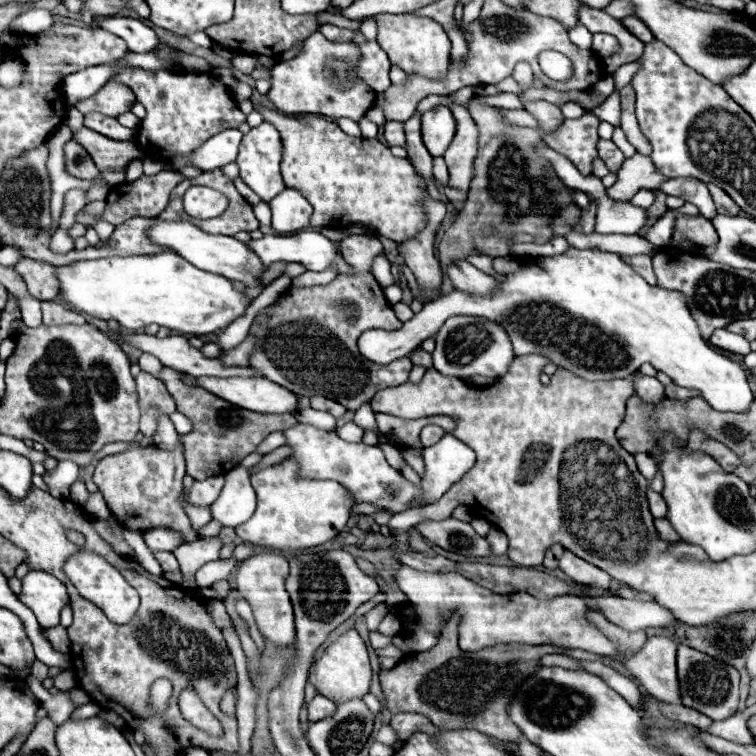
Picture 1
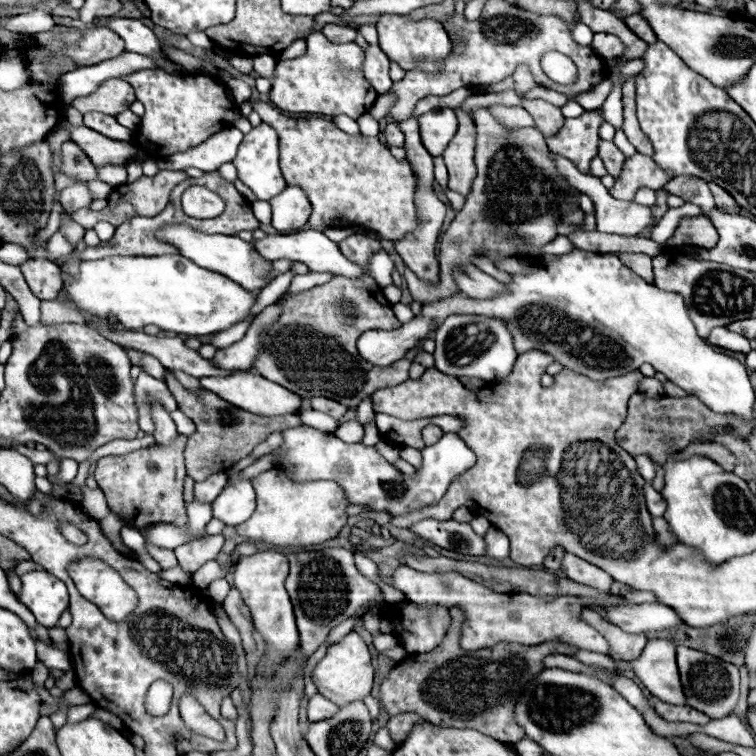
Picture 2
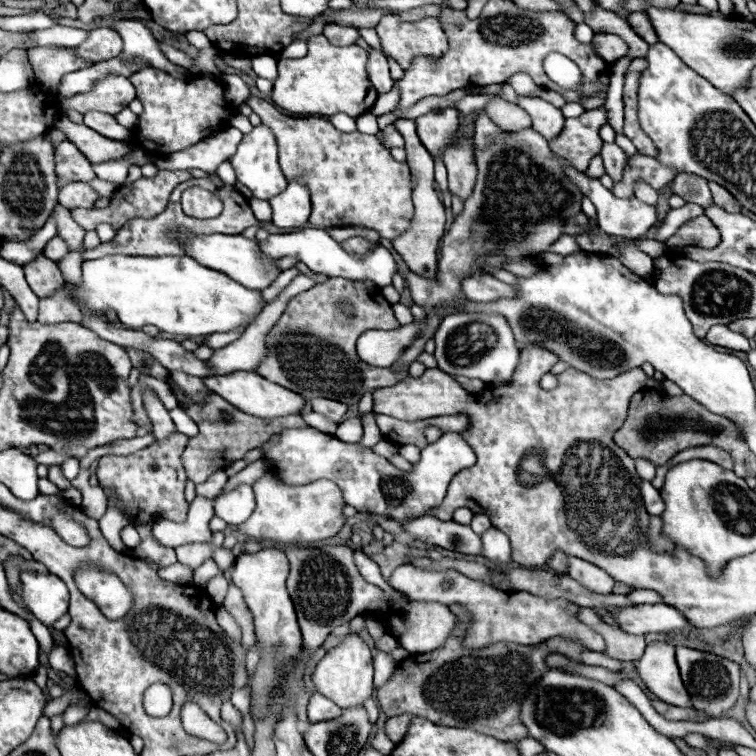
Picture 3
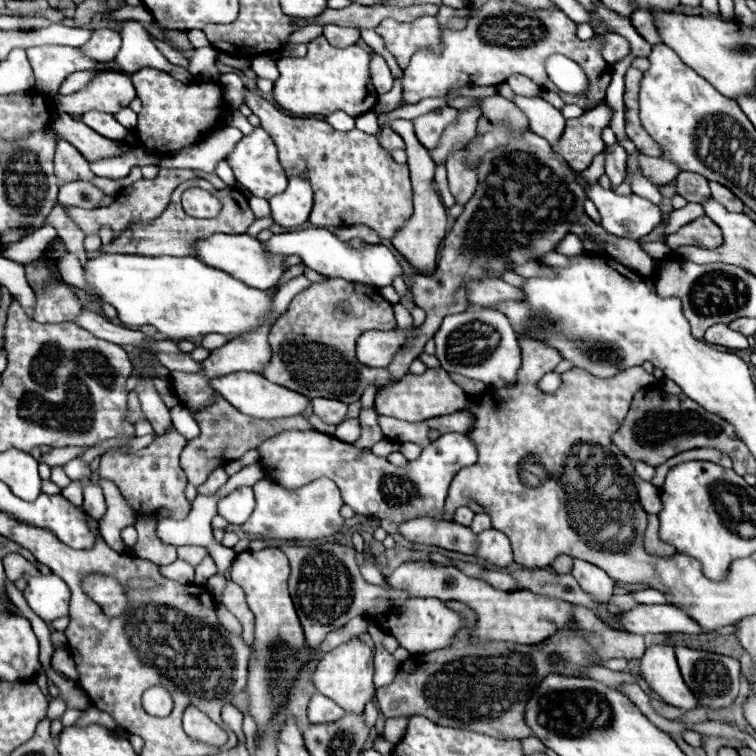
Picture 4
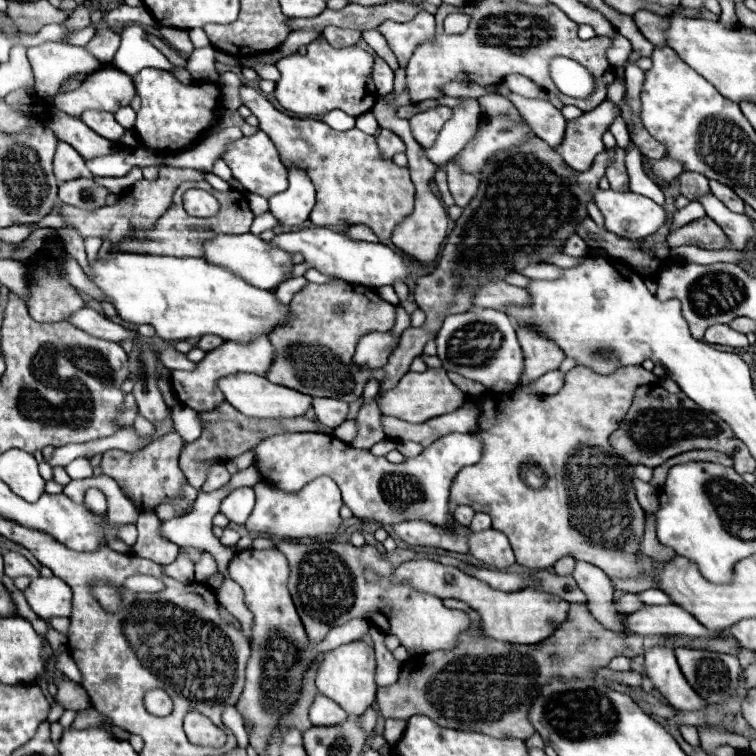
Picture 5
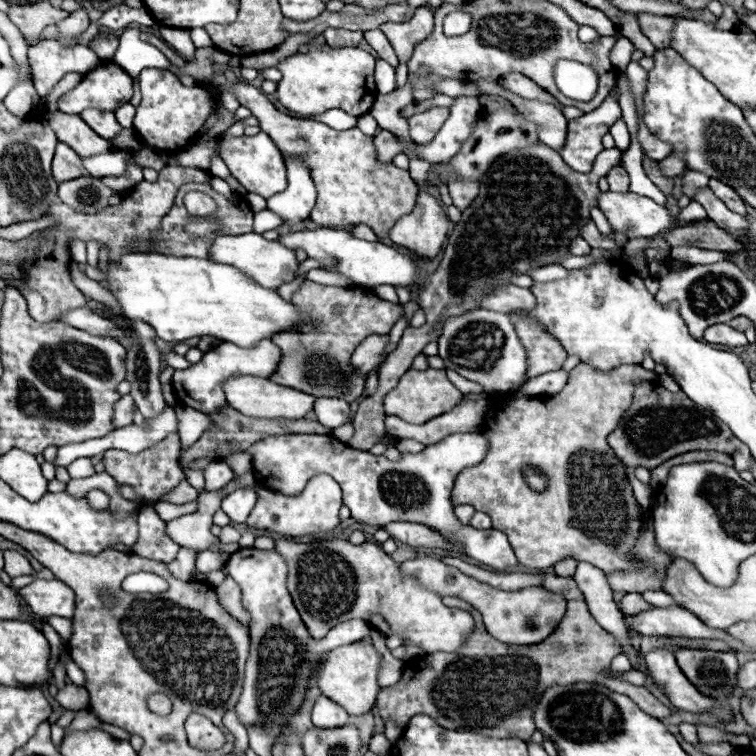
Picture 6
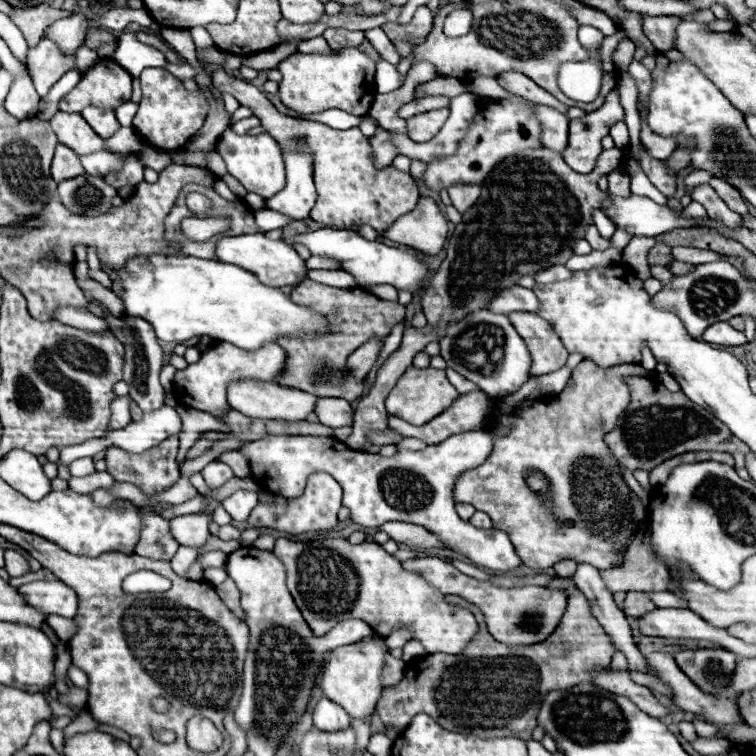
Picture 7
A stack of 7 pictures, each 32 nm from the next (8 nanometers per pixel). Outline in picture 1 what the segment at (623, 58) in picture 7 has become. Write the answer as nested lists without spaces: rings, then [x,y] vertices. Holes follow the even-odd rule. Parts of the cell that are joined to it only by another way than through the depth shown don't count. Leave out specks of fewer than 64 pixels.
[[[594,34],[594,42],[592,42],[592,50],[598,52],[600,56],[602,54],[616,54],[620,52],[620,44],[614,36],[608,36],[608,34]]]

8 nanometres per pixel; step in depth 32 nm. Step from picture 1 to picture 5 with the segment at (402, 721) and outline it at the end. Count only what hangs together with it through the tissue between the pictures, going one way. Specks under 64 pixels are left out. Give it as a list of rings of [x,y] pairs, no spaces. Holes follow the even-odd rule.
[[[386,720],[384,738],[386,738],[390,744],[398,742],[398,740],[402,738],[402,732],[404,732],[404,728],[406,728],[406,722],[402,722],[402,720]]]

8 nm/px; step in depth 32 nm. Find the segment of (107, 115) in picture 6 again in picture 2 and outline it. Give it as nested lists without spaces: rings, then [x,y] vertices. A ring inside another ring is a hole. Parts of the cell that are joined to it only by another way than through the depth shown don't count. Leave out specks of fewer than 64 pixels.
[[[102,112],[84,114],[84,126],[88,126],[88,128],[92,128],[92,130],[96,130],[102,136],[112,138],[112,140],[130,140],[132,138],[132,130],[120,126],[114,116],[108,116]]]

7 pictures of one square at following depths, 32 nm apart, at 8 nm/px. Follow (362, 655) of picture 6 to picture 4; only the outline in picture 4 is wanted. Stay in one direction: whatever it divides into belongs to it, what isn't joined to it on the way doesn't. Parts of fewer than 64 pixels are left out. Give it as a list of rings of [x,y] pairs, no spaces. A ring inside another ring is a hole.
[[[350,640],[322,656],[314,672],[314,686],[320,694],[334,700],[346,712],[364,712],[364,706],[374,698],[376,692],[372,676],[374,676],[374,654],[370,646],[366,646],[362,640]]]

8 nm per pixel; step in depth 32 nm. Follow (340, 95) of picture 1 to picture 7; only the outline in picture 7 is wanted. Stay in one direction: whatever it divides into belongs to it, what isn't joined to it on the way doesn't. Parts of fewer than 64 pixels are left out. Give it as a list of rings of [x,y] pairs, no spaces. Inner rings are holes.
[[[342,48],[334,56],[296,52],[286,60],[282,60],[278,64],[278,70],[282,72],[280,100],[284,106],[300,114],[338,108],[348,114],[364,116],[374,100],[374,94],[372,94],[374,62],[358,48]]]

